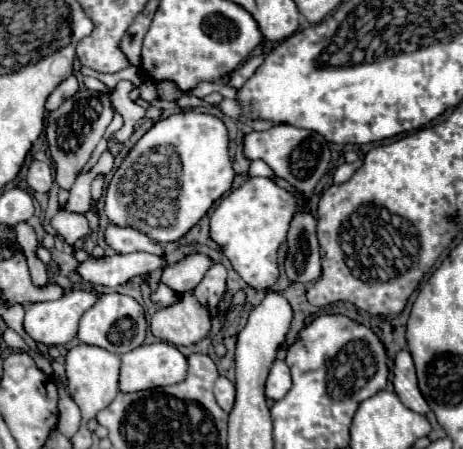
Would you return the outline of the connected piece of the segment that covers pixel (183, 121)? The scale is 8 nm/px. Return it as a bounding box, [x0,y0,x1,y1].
[105,113,233,241]

